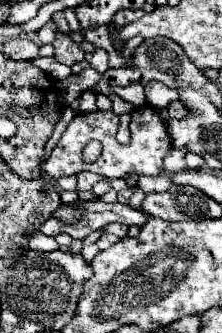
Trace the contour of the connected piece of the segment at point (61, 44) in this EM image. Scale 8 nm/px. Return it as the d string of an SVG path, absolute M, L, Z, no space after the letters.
M60 31L56 33L56 41L52 45L56 49L54 57L64 65L74 65L74 63L80 63L84 59L84 51L80 49L80 45L74 43L68 35L64 35Z

